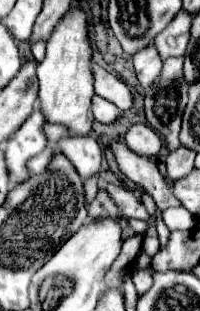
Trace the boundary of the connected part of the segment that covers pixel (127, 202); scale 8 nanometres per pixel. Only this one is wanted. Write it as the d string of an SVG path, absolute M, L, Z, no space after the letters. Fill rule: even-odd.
M100 180L98 186L100 186L100 190L106 190L106 192L110 194L110 198L116 202L116 206L118 206L118 210L122 212L124 218L148 220L148 214L146 214L142 202L140 202L130 190L126 190L124 186L116 186L116 184L104 182L104 180Z

